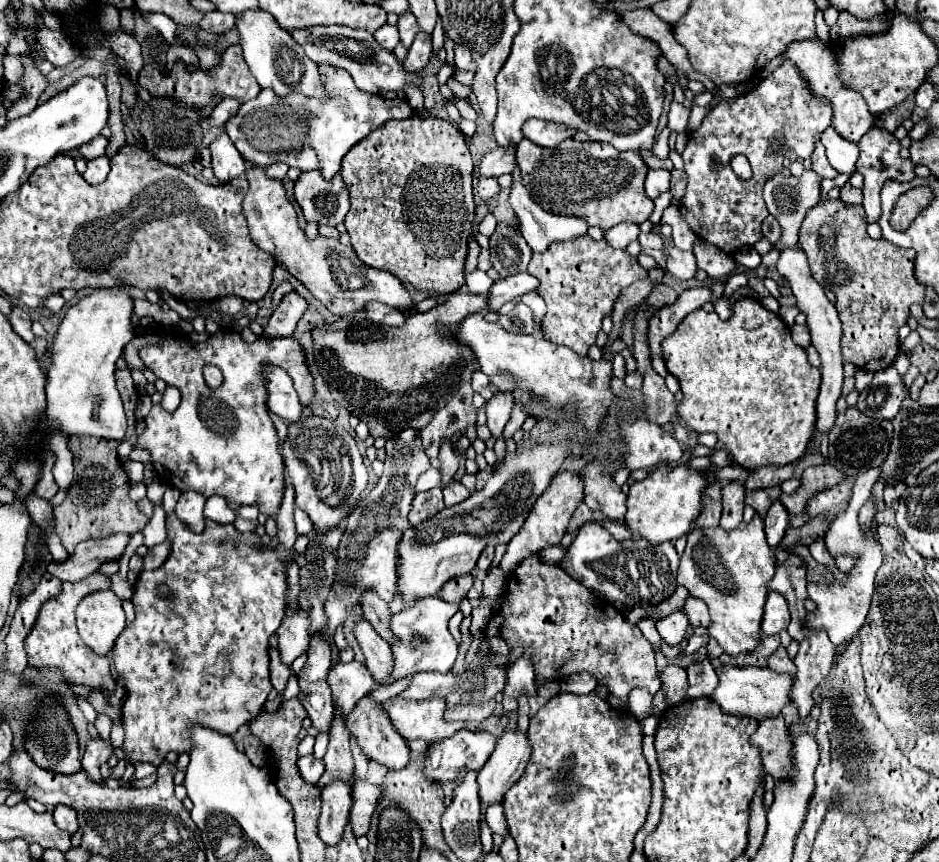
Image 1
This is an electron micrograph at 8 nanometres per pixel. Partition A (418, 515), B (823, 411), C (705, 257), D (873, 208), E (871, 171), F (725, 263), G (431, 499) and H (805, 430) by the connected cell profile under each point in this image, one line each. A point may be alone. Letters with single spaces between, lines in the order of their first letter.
A G
B
C F
D E
H

